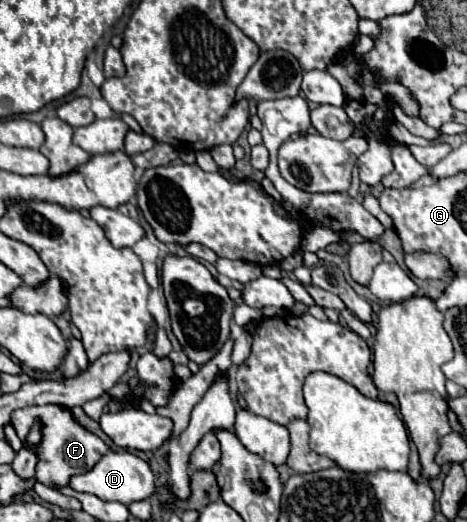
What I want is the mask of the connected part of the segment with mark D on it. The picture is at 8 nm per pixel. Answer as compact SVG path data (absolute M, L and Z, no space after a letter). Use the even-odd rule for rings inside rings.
M108 452L100 458L100 462L92 470L74 476L70 480L70 488L74 488L76 492L94 494L102 500L116 500L122 504L130 504L130 502L144 500L150 494L154 494L156 486L154 486L154 474L142 458L138 458L130 452Z

